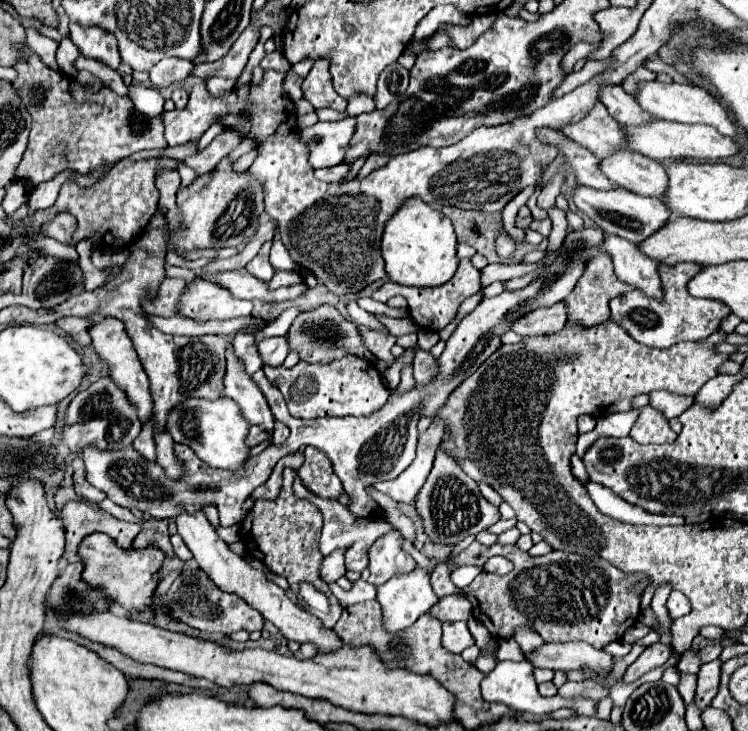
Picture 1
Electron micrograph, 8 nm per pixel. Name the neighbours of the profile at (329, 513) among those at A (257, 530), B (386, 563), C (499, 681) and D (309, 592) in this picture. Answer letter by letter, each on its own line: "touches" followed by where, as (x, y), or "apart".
A: touches (313, 506)
B: touches (372, 545)
C: apart
D: apart

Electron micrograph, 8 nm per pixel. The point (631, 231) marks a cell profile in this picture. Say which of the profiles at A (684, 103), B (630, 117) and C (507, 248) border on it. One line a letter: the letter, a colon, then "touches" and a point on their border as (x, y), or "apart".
A: apart
B: apart
C: apart

